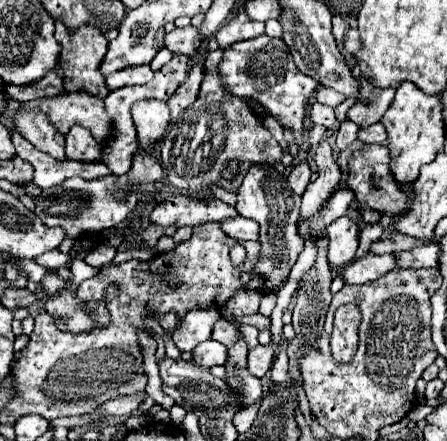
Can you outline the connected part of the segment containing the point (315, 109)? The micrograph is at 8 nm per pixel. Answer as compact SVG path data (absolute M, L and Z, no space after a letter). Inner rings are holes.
M312 104L308 110L308 116L314 124L324 124L328 128L332 128L332 124L334 124L334 110L324 104Z

